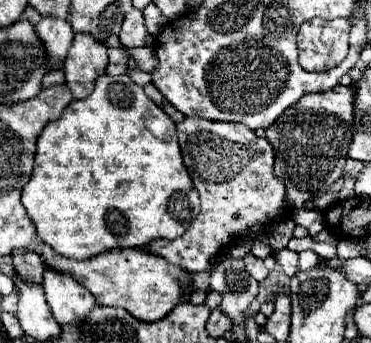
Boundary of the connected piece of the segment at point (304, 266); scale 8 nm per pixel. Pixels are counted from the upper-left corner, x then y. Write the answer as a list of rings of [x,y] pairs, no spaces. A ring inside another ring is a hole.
[[[305,250],[299,254],[299,272],[305,272],[305,270],[311,270],[315,268],[319,256],[313,252],[313,250]]]

